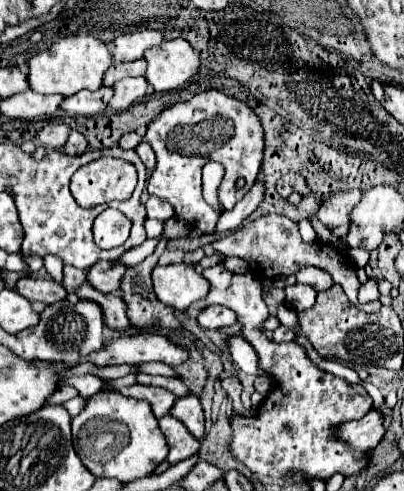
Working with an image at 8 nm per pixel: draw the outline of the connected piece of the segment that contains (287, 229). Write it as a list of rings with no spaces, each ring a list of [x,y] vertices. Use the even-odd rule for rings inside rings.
[[[267,214],[261,216],[229,234],[225,234],[221,240],[213,242],[213,248],[225,256],[237,256],[241,260],[245,260],[249,264],[249,270],[257,276],[257,278],[277,278],[277,276],[289,276],[289,274],[297,274],[301,268],[305,266],[315,266],[321,268],[325,272],[329,272],[335,280],[335,284],[339,284],[343,288],[343,292],[347,294],[347,298],[363,312],[377,312],[381,308],[381,302],[367,302],[361,304],[357,300],[357,292],[359,292],[359,280],[355,276],[355,266],[351,262],[351,258],[343,252],[339,252],[337,248],[325,244],[325,242],[303,242],[299,236],[299,228],[293,220],[289,220],[287,216],[281,214]]]

